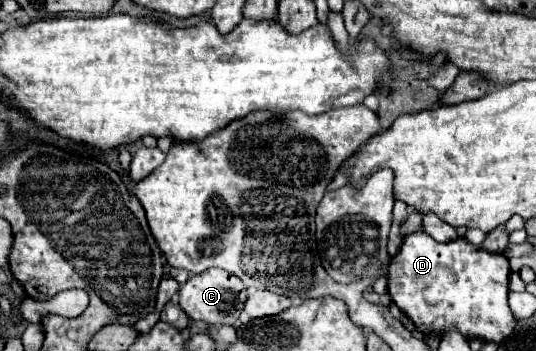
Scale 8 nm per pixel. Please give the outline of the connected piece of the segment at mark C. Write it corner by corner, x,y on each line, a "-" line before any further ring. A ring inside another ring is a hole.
211,269
199,275
191,275
189,281
185,285
181,285
179,289
179,305
181,309
193,319
193,321
205,321
209,325
235,325
239,319
239,313
243,309
247,291
245,285
239,277
229,275
227,271
219,271
219,269

